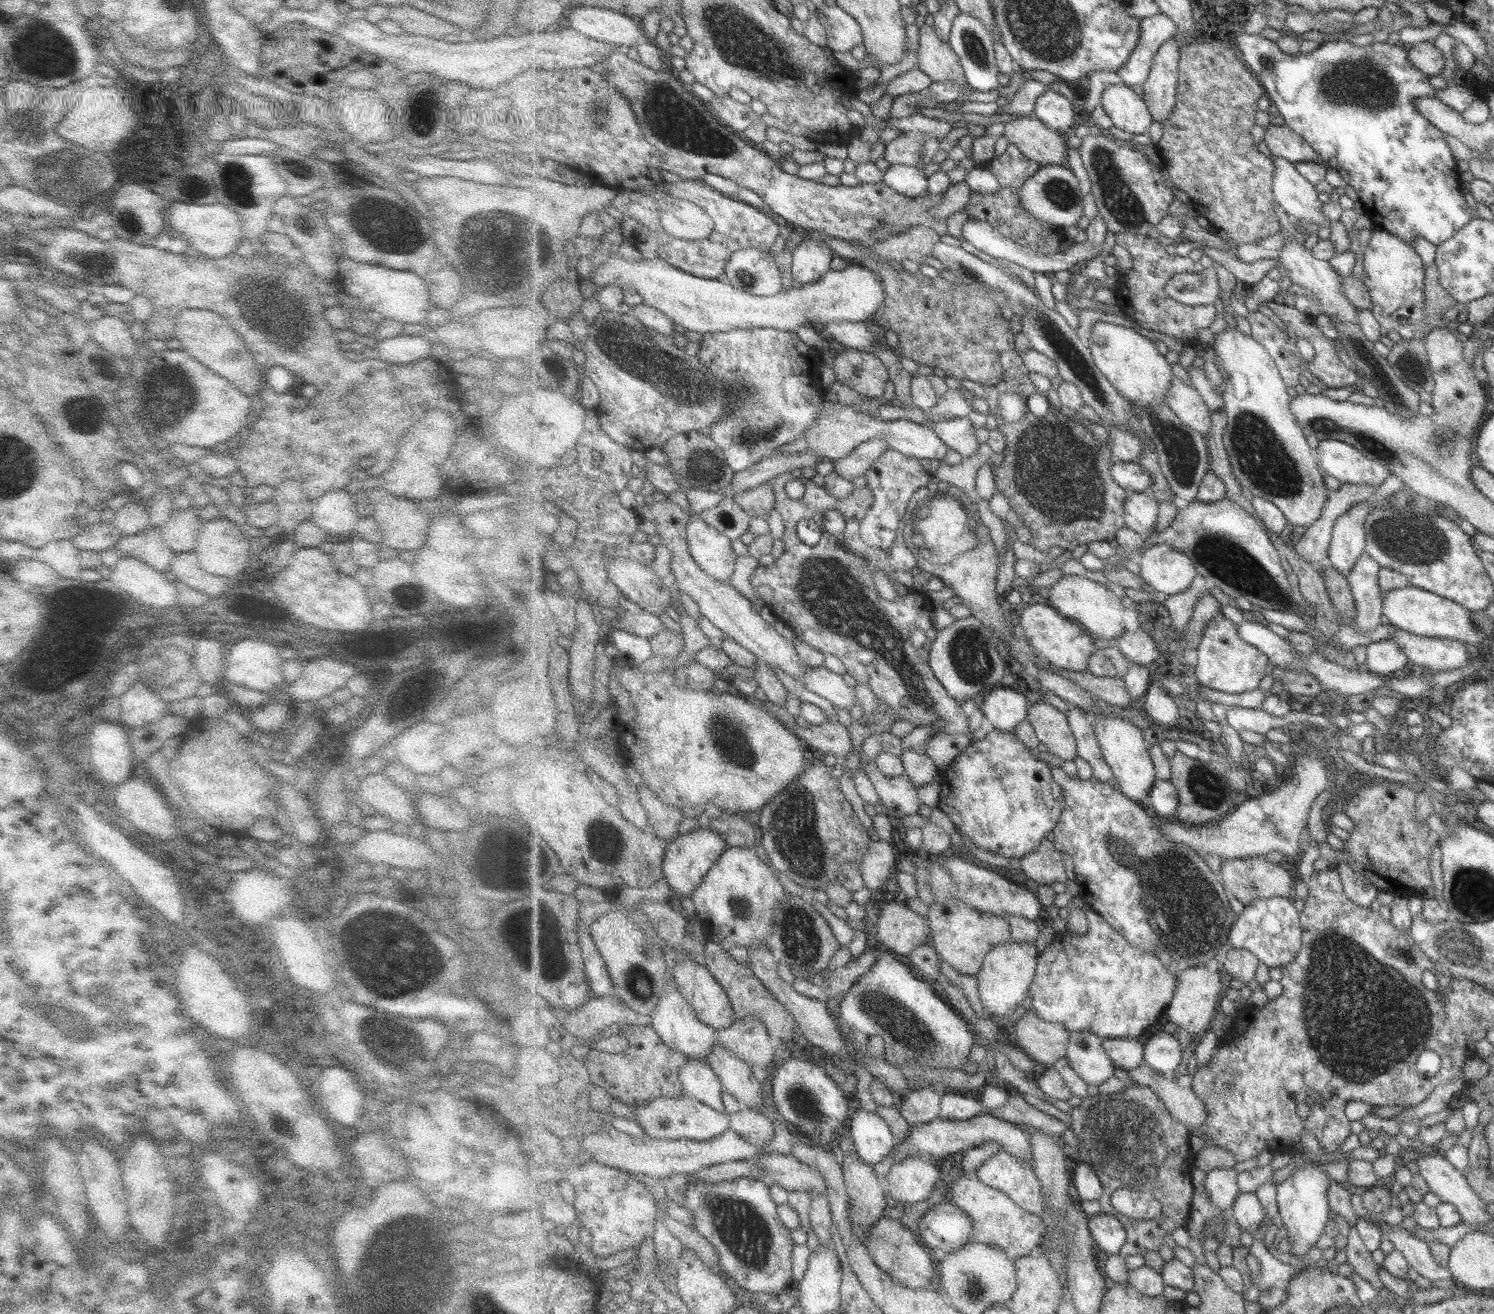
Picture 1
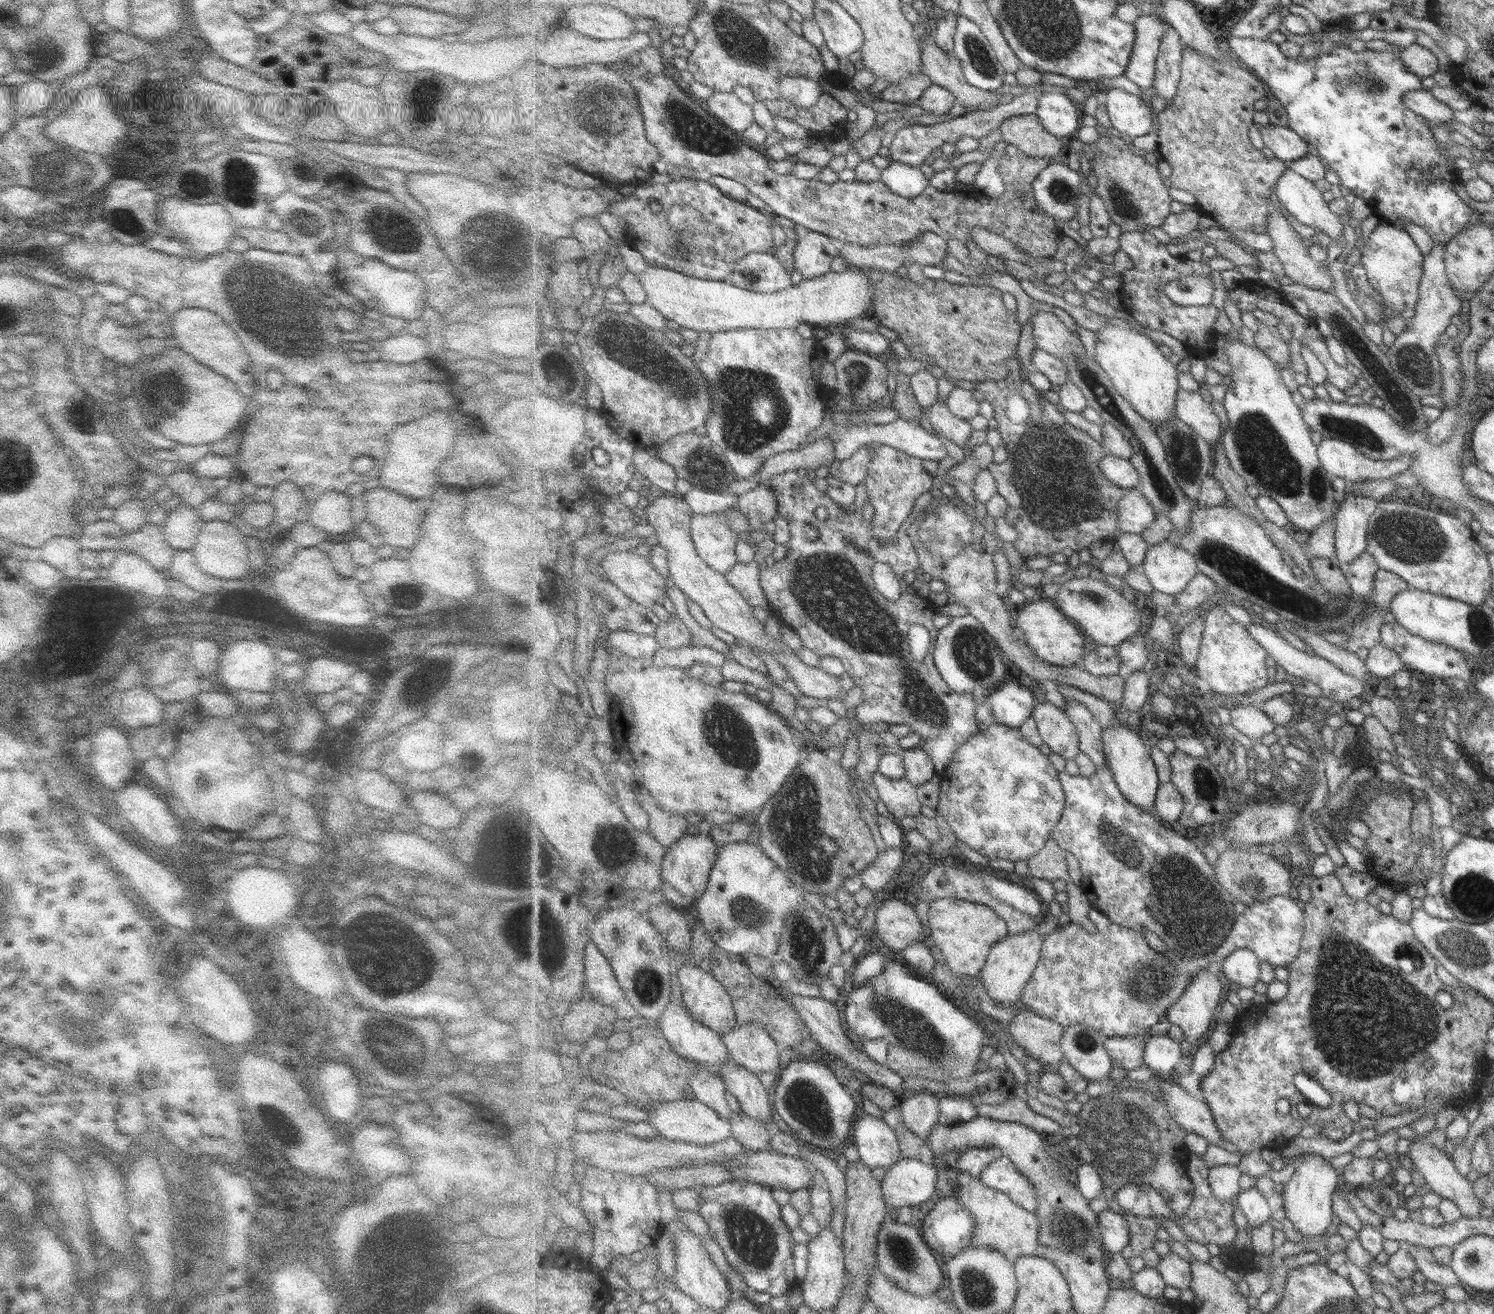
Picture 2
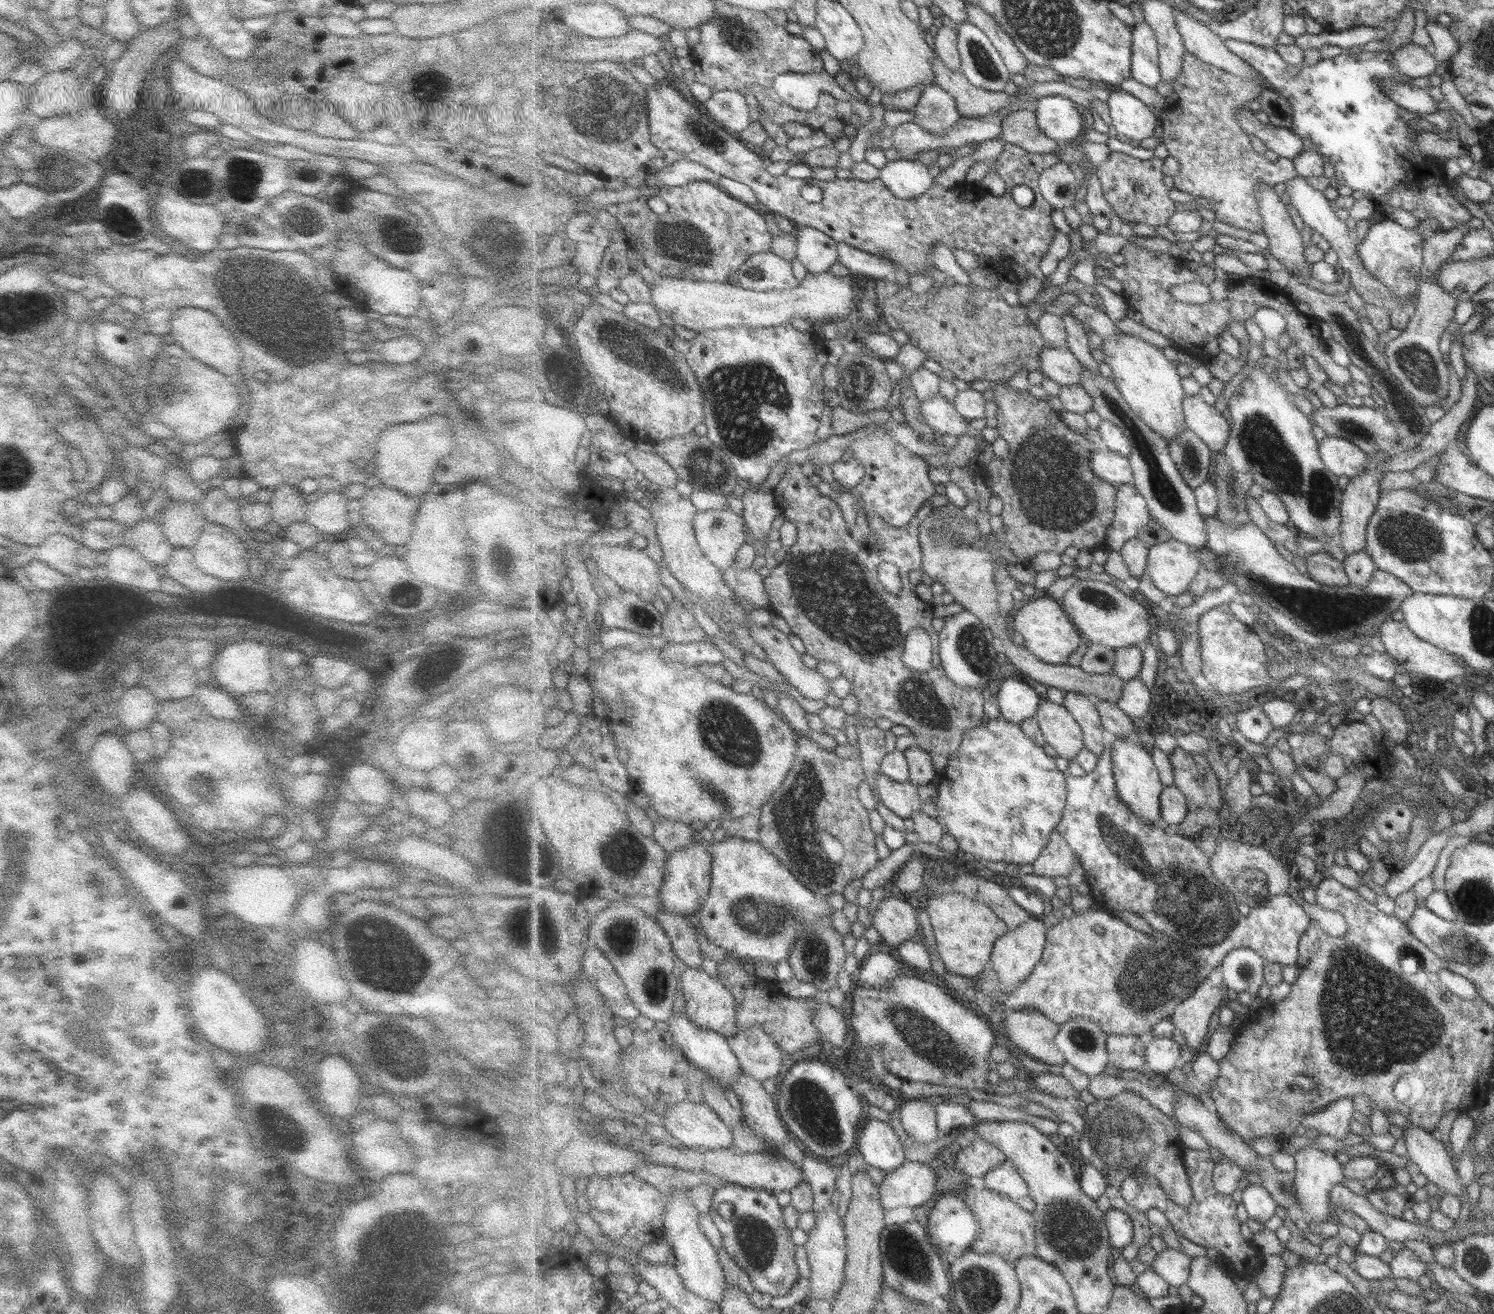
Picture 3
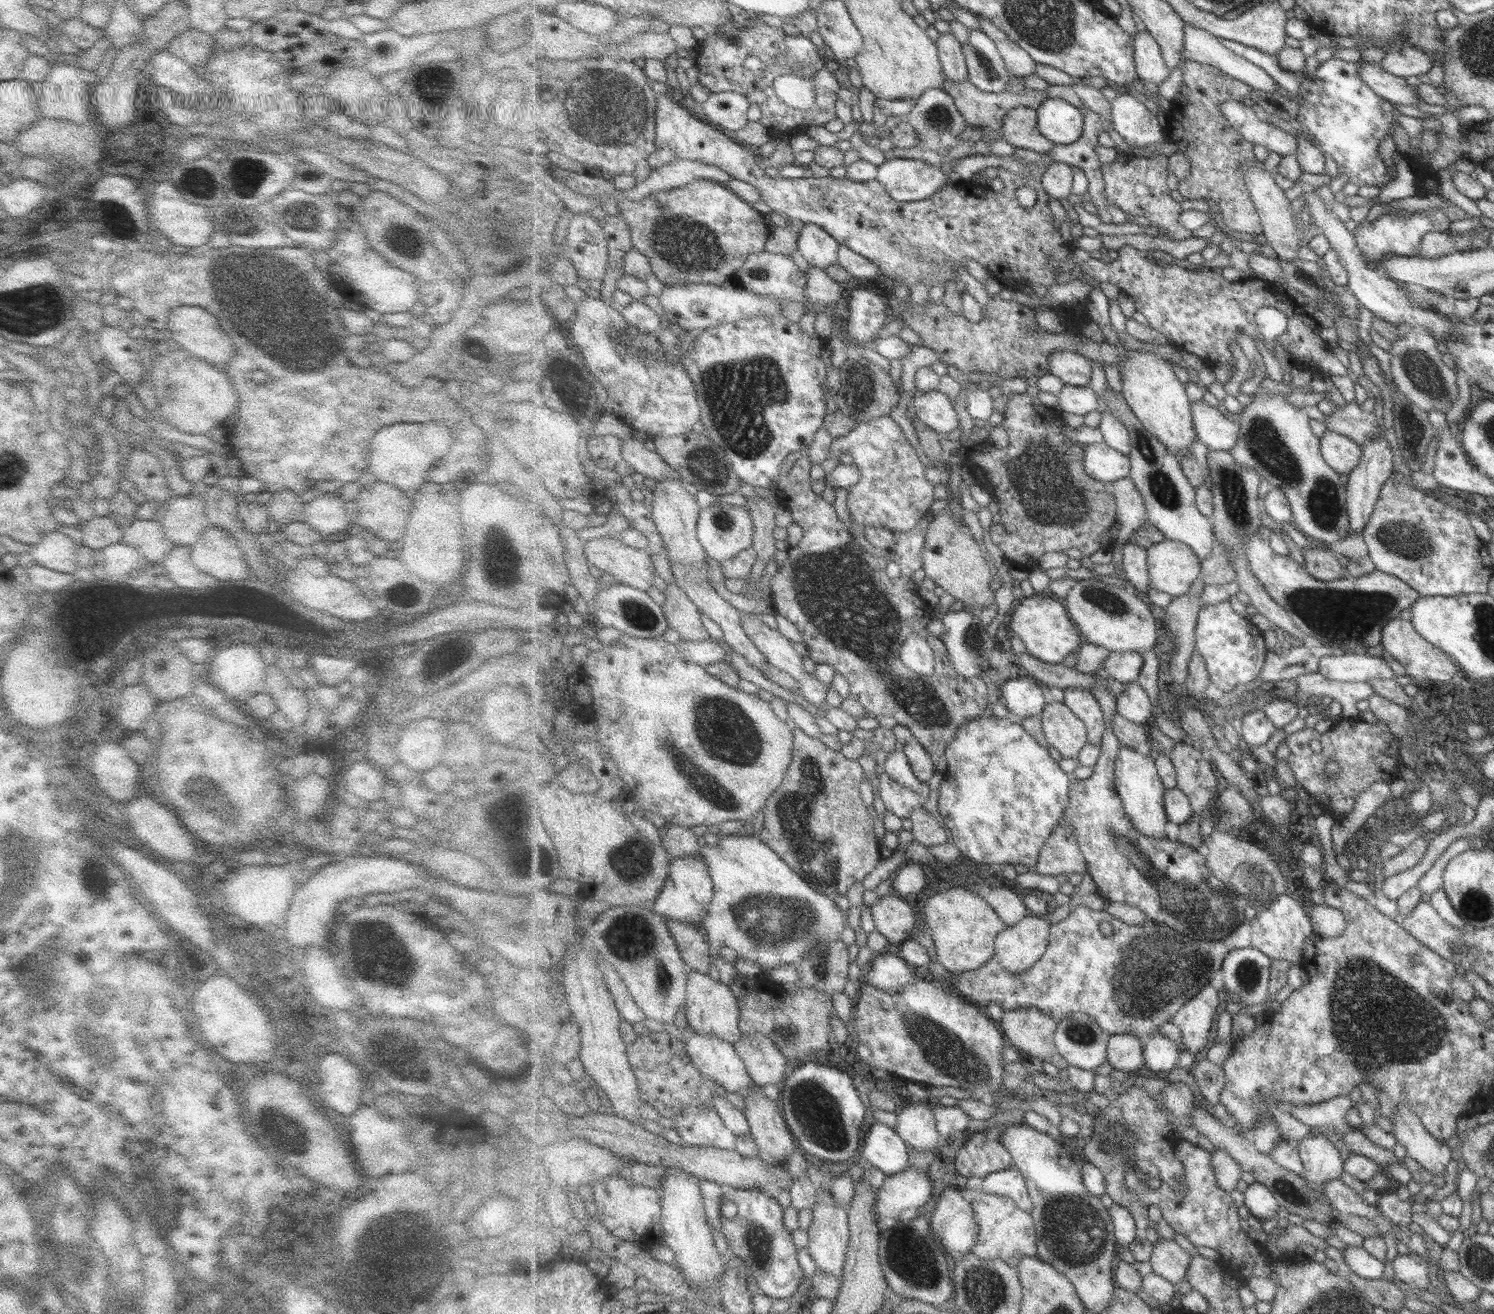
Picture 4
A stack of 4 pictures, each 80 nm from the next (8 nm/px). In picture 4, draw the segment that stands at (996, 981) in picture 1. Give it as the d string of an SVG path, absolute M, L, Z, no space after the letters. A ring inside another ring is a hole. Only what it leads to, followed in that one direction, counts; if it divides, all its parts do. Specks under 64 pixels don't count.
M1040 915L1025 916L997 935L994 959L1009 973L1027 972L1047 951L1051 927Z

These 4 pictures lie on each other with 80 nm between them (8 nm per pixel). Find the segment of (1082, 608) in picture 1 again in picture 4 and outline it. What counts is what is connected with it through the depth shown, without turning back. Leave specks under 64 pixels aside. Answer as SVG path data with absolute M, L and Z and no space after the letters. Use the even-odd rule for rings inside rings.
M1101 578L1083 579L1076 581L1073 588L1065 598L1067 610L1071 613L1071 619L1083 633L1085 642L1101 646L1111 652L1138 652L1144 654L1155 650L1159 640L1160 630L1157 628L1156 616L1153 610L1136 596L1130 586L1119 586L1107 584Z

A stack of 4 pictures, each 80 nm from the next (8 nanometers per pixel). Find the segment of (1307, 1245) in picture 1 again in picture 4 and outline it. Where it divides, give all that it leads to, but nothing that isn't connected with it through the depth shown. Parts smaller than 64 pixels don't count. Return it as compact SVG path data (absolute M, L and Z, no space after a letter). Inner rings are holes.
M1321 1134L1306 1136L1297 1144L1305 1170L1301 1176L1314 1191L1322 1192L1328 1180L1339 1179L1346 1160L1329 1138Z

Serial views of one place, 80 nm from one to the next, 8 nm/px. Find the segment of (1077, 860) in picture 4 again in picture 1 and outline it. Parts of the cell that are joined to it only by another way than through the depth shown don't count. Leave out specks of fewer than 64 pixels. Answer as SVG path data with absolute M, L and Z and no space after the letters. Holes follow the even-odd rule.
M1044 839L1039 849L1029 853L1020 860L1023 874L1038 886L1051 885L1053 882L1067 884L1067 872L1061 852L1054 846L1054 842Z

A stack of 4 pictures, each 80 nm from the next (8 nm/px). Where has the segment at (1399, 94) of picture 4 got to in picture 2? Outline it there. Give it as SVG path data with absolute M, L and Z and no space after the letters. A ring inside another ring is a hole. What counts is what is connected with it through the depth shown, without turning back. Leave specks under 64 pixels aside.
M1430 90L1409 91L1402 99L1407 108L1410 108L1415 114L1426 117L1431 124L1438 125L1439 122L1453 120L1452 109L1431 96Z

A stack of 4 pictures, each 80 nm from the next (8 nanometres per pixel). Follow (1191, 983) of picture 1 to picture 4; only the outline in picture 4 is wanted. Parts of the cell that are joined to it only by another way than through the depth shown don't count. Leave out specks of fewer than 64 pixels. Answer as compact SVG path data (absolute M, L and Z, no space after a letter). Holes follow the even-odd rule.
M1206 985L1182 1010L1174 1014L1172 1022L1181 1030L1182 1048L1197 1054L1209 1044L1217 1010L1221 1006L1219 990Z

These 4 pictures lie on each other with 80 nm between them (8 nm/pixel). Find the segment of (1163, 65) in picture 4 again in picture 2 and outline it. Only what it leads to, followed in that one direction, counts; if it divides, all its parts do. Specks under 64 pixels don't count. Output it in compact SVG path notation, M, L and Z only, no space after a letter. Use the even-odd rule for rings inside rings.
M1139 16L1134 25L1136 39L1126 77L1150 92L1156 82L1156 67L1167 22L1158 16Z

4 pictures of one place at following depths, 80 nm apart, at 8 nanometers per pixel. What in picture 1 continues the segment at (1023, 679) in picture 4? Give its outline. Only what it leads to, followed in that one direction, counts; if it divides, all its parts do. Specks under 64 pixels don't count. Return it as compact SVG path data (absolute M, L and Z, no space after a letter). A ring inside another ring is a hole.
M997 688L987 695L980 708L987 718L988 728L1013 732L1028 718L1031 700L1011 688Z

